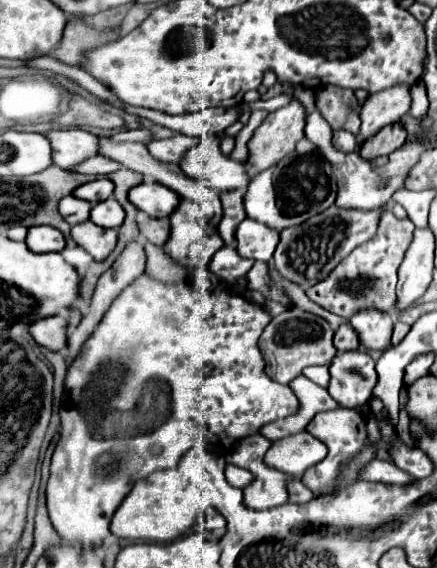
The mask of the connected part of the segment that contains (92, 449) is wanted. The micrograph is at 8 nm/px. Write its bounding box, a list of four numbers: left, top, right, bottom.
[46,275,298,549]

